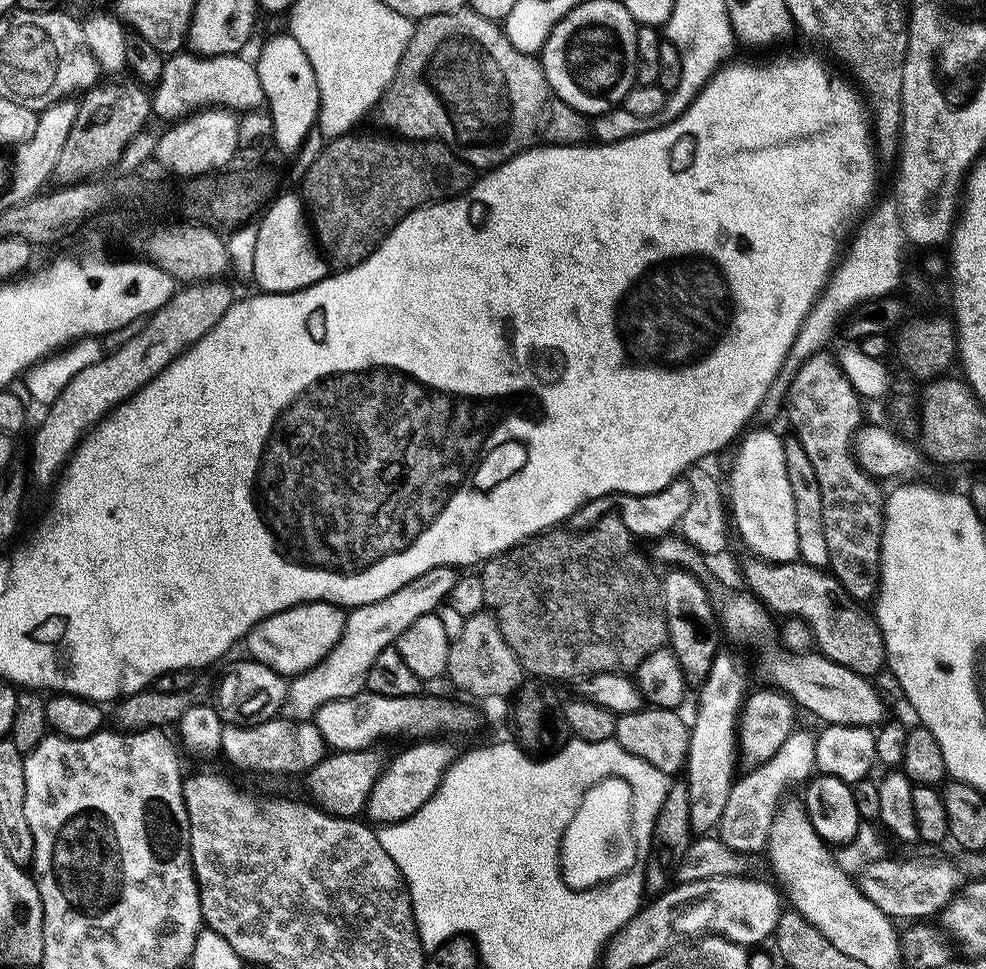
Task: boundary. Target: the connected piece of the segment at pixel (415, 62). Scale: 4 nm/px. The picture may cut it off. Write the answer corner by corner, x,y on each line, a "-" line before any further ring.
461,10
442,14
433,20
425,20
419,25
414,42
410,42
410,47
402,58
394,82
389,86
387,94
383,96
378,105
378,117
380,116
381,122
389,128
387,131
393,137
401,140
434,140
438,144
445,144
473,170
479,170
479,168
495,170
504,164
509,164
515,156
521,156
524,152
530,152
534,148
567,148
569,146
587,145
590,140
589,121
570,106
566,106
566,102
562,102
562,98
558,98
558,94
554,94
554,90
544,73
544,65
537,57
535,60
534,57
527,56
522,49
515,48
512,44
503,44
496,37
496,32
488,20
491,19
485,13
475,10

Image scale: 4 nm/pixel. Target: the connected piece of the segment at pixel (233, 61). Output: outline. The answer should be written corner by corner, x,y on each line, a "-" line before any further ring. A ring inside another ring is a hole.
176,54
165,63
160,83
153,95
153,113
179,122
201,110
223,108
237,114
247,114
265,107
264,91
255,63
238,56
198,56

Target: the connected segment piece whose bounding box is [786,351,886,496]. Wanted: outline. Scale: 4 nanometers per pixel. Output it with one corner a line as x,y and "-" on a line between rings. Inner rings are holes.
819,352
795,372
786,399
786,416
792,423
794,439
814,465
822,496
886,496
875,476
866,474
856,460
856,435
865,427
865,401
843,373
835,355

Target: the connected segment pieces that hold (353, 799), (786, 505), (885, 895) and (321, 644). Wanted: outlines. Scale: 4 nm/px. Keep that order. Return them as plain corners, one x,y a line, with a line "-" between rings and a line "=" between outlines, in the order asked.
375,746
357,752
333,751
322,763
307,772
308,792
313,796
311,799
315,807
343,820
363,817
368,811
370,794
374,794
374,786
378,786
378,778
382,778
386,767
386,759
380,750
=
752,432
743,437
740,453
732,464
732,492
730,488
730,516
734,528
740,531
753,557
770,564
795,564
800,560
798,529
794,515
794,490
790,490
790,474
786,474
785,441
776,432
=
883,858
880,861
869,866
858,876
859,888
870,900
878,906
882,913
895,922
908,920
904,922
928,922
933,918
939,917
944,909
948,907
950,901
962,891
962,885
965,883
964,876
952,864
947,864
944,860
889,860
=
300,604
277,616
271,616
257,626
246,638
247,655
258,664
265,664
270,670
285,678
301,676
314,670
338,646
344,633
345,609
325,604

